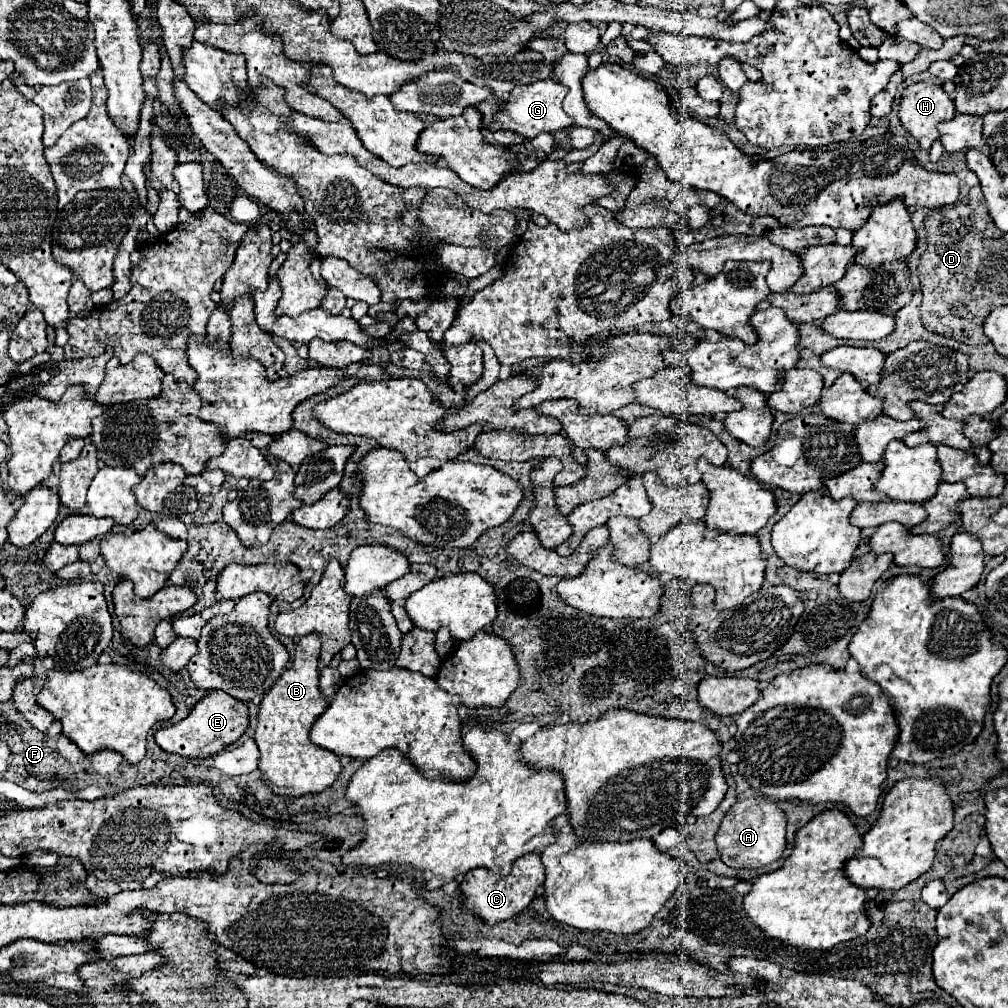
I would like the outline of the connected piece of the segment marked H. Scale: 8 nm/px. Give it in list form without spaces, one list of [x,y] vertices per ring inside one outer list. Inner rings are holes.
[[[918,82],[902,92],[898,110],[900,122],[924,150],[940,138],[938,124],[950,120],[954,114],[954,102],[940,84]]]

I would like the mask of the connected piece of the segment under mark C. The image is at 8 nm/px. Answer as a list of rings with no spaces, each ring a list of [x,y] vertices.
[[[526,854],[514,862],[512,872],[508,876],[498,876],[498,874],[492,874],[490,870],[482,870],[482,868],[468,872],[464,882],[460,884],[460,890],[466,896],[466,904],[464,904],[466,910],[474,912],[488,924],[496,924],[500,920],[508,920],[508,918],[516,916],[518,912],[522,912],[532,902],[538,886],[542,886],[542,884],[544,884],[544,864],[542,864],[540,856]]]

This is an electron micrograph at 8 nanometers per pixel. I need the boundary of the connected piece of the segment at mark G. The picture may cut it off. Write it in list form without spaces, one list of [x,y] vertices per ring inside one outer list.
[[[552,78],[540,80],[540,82],[530,84],[530,86],[516,86],[512,90],[512,100],[508,104],[504,104],[502,112],[498,112],[494,116],[490,130],[512,130],[528,140],[536,138],[540,132],[556,134],[560,130],[570,130],[572,118],[568,118],[568,114],[562,108],[564,96],[566,96],[566,88]]]

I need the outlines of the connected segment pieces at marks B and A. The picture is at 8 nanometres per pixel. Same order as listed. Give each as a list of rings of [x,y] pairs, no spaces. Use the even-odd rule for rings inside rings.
[[[316,634],[302,636],[294,650],[294,660],[288,670],[276,680],[260,704],[258,728],[254,740],[262,752],[260,772],[262,780],[280,796],[304,796],[310,792],[324,792],[332,786],[342,770],[340,758],[310,742],[310,728],[318,716],[328,708],[328,700],[318,688],[318,656],[320,638]]]
[[[766,798],[736,802],[724,816],[716,834],[718,854],[730,868],[762,868],[782,858],[786,850],[786,816],[782,808]]]

